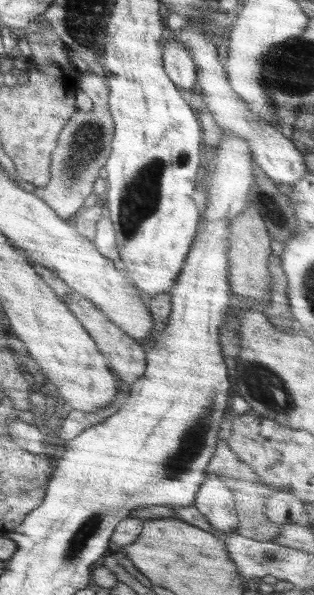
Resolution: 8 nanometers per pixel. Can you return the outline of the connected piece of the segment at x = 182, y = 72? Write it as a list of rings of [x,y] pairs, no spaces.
[[[172,37],[163,42],[164,70],[171,82],[189,96],[196,90],[197,66],[189,56],[187,47]]]

